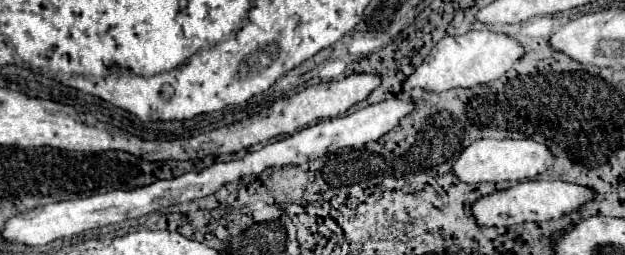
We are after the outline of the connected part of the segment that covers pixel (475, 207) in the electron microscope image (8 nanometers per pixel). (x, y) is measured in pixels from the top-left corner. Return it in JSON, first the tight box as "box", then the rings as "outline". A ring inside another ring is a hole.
{"box":[471,181,595,227],"outline":[[[519,181],[517,185],[503,189],[503,191],[493,191],[485,197],[479,197],[471,205],[471,217],[477,221],[477,225],[483,227],[509,227],[525,221],[547,221],[547,219],[557,219],[565,213],[571,213],[575,207],[581,207],[585,201],[593,199],[595,193],[587,187],[565,183],[565,181]]]}

